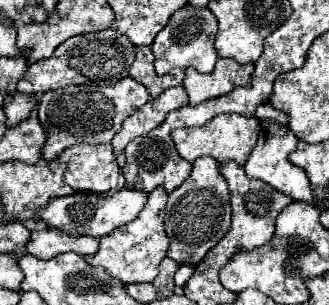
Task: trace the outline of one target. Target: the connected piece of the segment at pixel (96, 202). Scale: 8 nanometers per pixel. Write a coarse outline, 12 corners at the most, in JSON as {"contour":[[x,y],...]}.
{"contour":[[144,192],[70,194],[38,212],[50,226],[100,238],[132,222]]}

